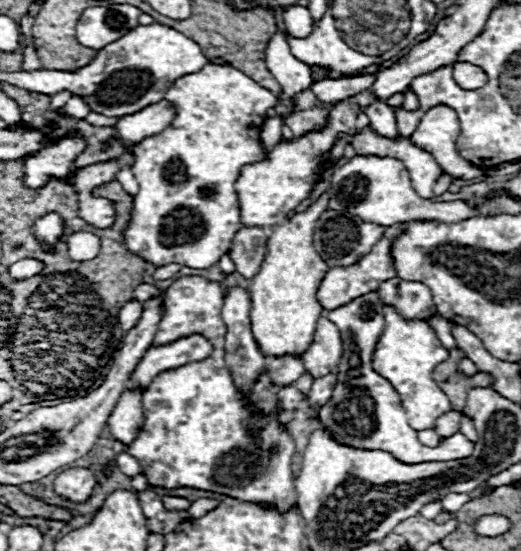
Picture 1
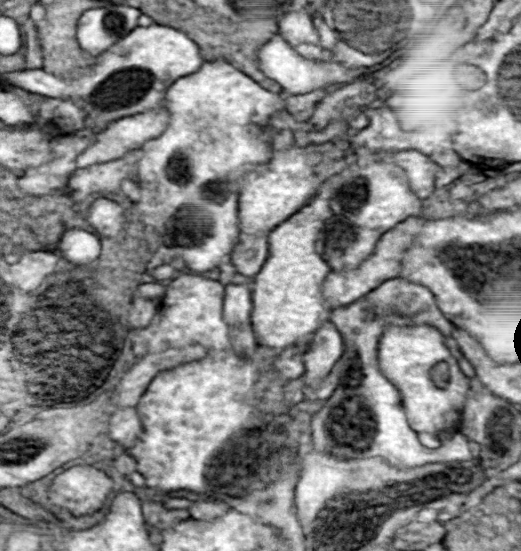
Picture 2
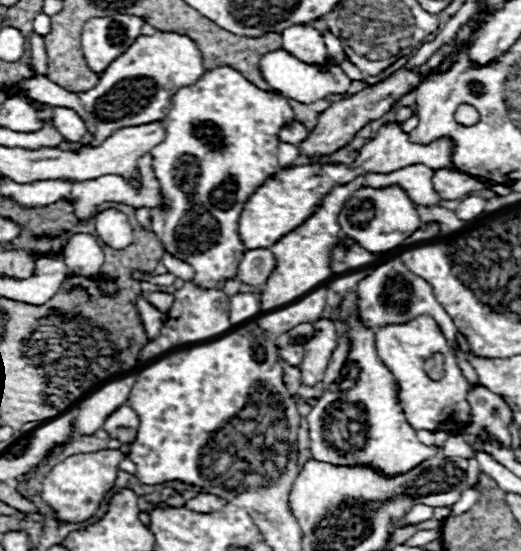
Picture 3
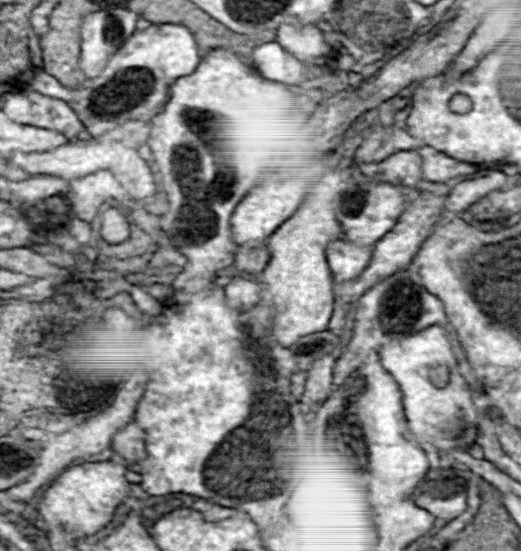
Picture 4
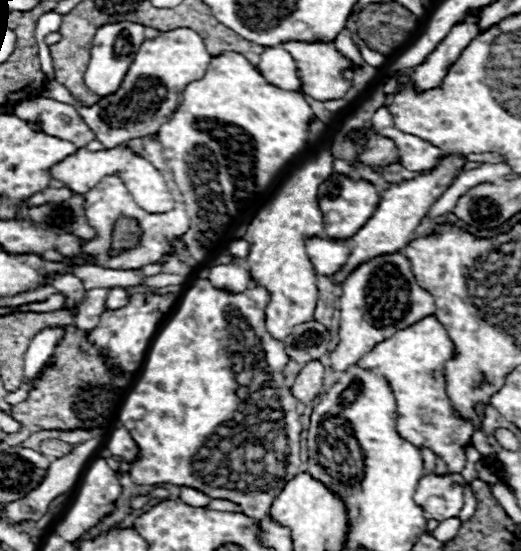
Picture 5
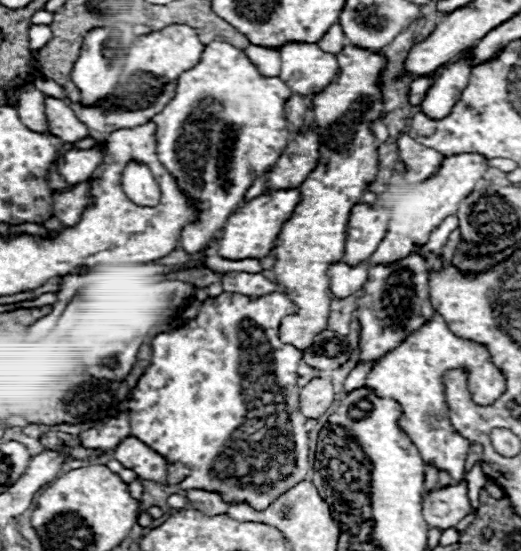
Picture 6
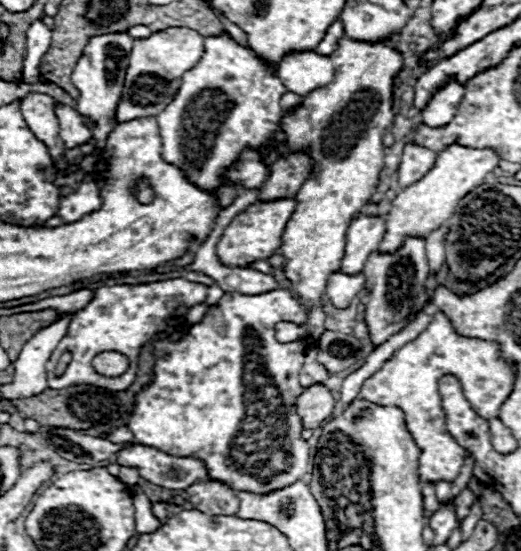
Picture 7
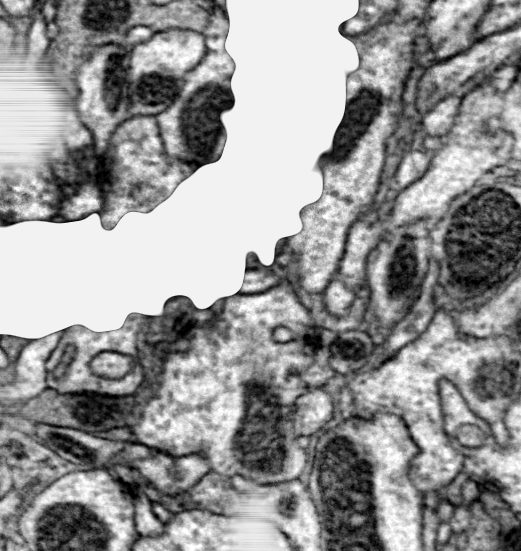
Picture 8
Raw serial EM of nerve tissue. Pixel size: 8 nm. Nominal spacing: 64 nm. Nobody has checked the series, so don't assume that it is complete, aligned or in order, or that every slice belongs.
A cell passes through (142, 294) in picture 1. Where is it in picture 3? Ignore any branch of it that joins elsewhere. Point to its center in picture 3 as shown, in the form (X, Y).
(162, 302)

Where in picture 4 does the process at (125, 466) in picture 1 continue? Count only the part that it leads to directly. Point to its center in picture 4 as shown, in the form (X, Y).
(84, 500)

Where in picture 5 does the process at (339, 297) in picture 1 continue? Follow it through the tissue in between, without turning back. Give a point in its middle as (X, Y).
(403, 205)

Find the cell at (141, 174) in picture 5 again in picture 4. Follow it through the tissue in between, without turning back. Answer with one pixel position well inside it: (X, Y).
(117, 151)

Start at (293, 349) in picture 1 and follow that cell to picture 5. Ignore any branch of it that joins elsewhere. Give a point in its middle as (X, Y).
(278, 260)

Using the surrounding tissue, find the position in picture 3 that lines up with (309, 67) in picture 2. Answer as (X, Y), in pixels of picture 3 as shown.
(314, 76)

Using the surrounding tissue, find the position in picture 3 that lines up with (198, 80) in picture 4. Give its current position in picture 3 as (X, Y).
(202, 88)

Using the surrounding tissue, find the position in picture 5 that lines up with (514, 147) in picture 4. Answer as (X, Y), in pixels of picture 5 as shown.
(503, 139)

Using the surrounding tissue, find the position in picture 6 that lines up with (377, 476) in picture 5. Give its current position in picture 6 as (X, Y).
(382, 480)

